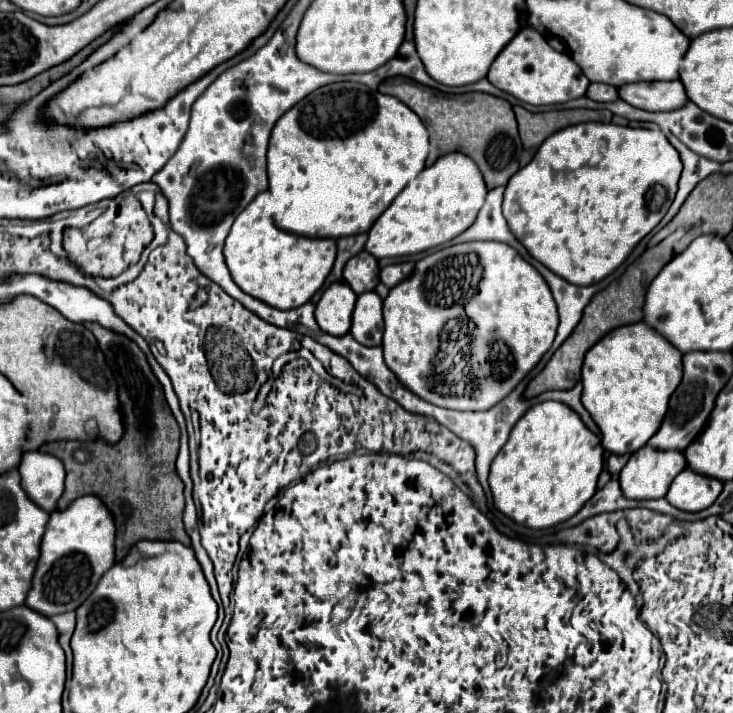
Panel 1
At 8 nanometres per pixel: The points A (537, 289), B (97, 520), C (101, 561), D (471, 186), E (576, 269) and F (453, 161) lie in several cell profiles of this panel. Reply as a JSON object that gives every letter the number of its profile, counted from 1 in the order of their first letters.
{"A":1,"B":2,"C":2,"D":3,"E":4,"F":3}

